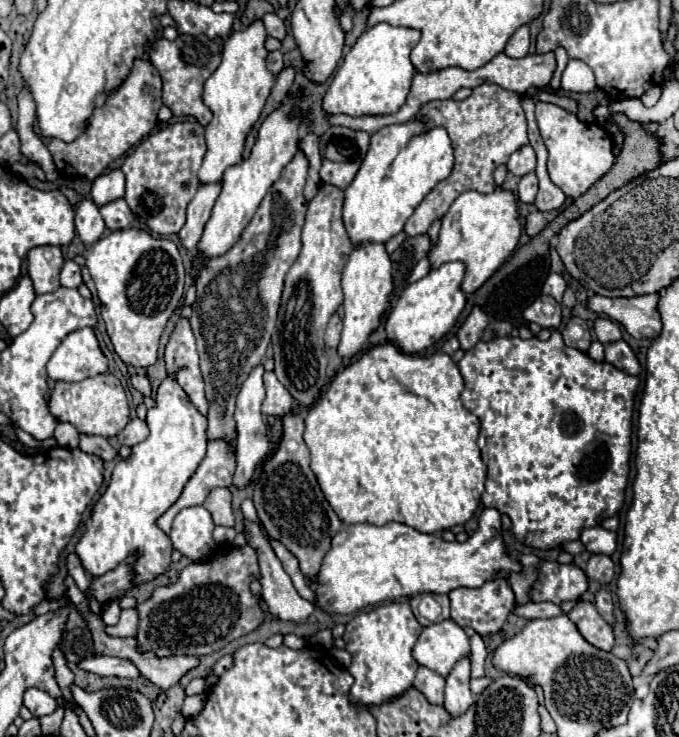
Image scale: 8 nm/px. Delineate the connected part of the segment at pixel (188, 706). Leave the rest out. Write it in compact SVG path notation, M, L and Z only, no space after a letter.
M187 696L185 698L185 704L183 704L183 716L189 720L189 718L195 718L201 710L203 710L203 696Z

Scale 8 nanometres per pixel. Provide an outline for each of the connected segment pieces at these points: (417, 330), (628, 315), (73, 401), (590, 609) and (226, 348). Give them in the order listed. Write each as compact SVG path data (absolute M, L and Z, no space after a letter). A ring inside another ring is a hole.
M447 262L441 268L431 270L425 278L409 284L401 292L395 308L391 310L385 322L387 340L397 344L407 354L423 352L425 348L441 340L455 324L457 316L465 306L465 294L459 288L463 274L465 274L465 266L461 262Z
M593 294L589 308L611 320L617 320L633 338L657 338L661 332L661 314L657 310L659 294L641 294L631 298L605 298Z
M99 374L93 378L85 378L81 382L57 382L51 392L49 408L59 422L71 422L81 434L95 436L117 436L129 422L129 404L125 390L113 374Z
M579 598L573 606L573 610L567 614L571 618L571 622L577 626L577 630L581 632L581 636L593 644L595 648L601 650L611 650L613 648L613 630L611 626L599 616L599 612L595 610L595 606L583 598Z
M297 150L243 230L241 240L227 254L209 260L195 282L197 302L193 304L191 330L197 340L205 398L209 402L207 440L211 442L225 440L235 448L237 428L233 412L237 394L251 370L265 358L277 322L285 274L301 252L301 228L307 212L303 196L307 168L309 160Z

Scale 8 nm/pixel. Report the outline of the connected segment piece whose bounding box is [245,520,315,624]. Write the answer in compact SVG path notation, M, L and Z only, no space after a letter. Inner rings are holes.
M245 520L245 538L249 540L249 544L251 544L253 548L257 548L257 554L259 554L263 600L265 600L265 604L267 604L267 608L269 608L269 614L271 614L273 618L277 618L277 620L283 620L283 622L303 624L303 622L311 616L311 612L315 610L315 606L313 606L309 600L305 600L305 598L301 598L301 596L297 594L297 590L295 590L295 586L293 586L291 578L289 578L289 576L287 576L287 572L283 570L281 562L277 560L277 556L275 556L273 548L269 546L267 538L261 534L261 530L259 530L259 526L257 526L257 524L253 524L253 522Z

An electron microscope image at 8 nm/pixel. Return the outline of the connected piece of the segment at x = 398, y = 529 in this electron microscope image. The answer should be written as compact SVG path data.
M485 508L479 516L479 528L473 536L465 542L445 542L439 536L417 532L415 528L399 522L389 522L385 526L373 524L353 524L343 526L331 540L331 548L321 562L321 570L315 580L307 578L309 588L315 592L317 600L315 606L329 614L351 614L361 608L395 600L401 596L415 596L415 594L447 594L455 588L479 588L487 580L497 576L507 578L511 572L519 572L519 562L507 556L507 548L501 538L501 516L495 508Z

